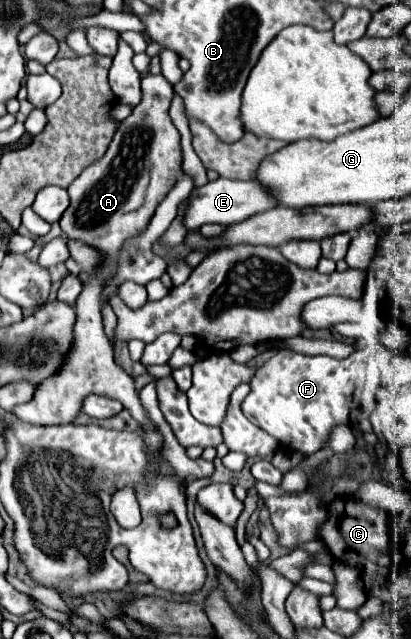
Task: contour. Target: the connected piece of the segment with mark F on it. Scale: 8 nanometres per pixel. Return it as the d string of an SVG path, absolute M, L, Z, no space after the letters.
M278 350L260 370L254 374L250 386L252 392L246 396L242 410L250 422L272 434L282 448L312 454L320 450L326 442L326 436L336 424L348 422L348 416L354 408L360 406L360 390L366 376L366 358L362 352L354 352L348 358L330 358L330 356L304 356L292 350Z

